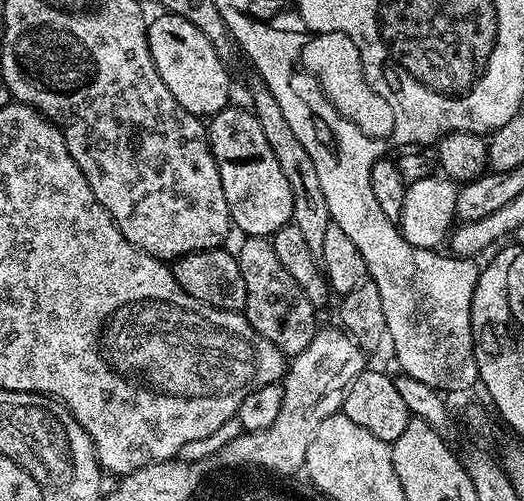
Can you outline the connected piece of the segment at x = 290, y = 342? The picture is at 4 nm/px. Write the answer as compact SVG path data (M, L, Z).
M244 237L241 240L240 253L235 254L242 271L242 280L246 282L246 303L243 314L270 343L274 343L285 355L295 355L310 347L310 339L318 332L316 317L318 310L306 299L302 287L294 283L294 278L286 267L282 267L271 240L267 237Z

